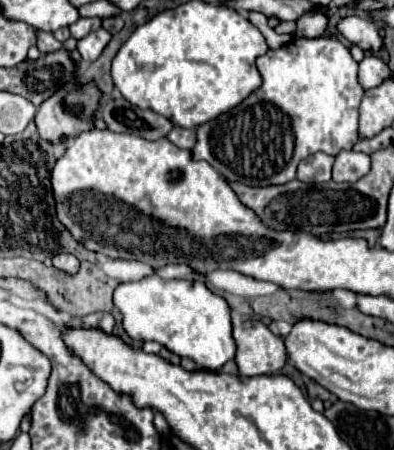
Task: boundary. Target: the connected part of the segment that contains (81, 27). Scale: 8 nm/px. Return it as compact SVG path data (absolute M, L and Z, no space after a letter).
M78 18L72 26L70 26L70 32L72 32L72 38L82 38L86 36L88 32L92 30L98 30L102 26L102 20L100 18Z

